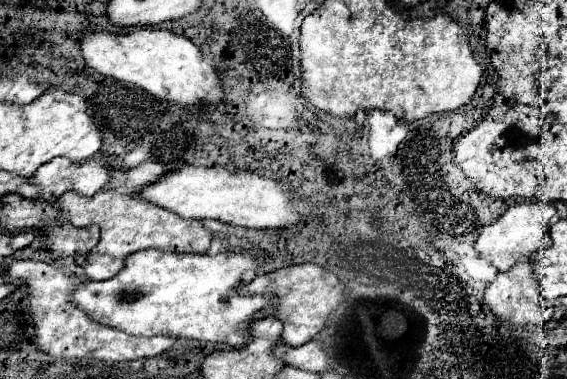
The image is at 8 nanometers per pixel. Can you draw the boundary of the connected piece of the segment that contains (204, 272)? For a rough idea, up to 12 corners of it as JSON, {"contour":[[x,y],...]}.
{"contour":[[139,250],[73,302],[133,336],[241,348],[245,252]]}

